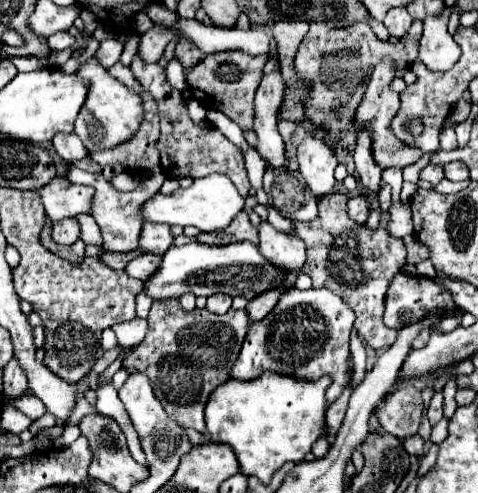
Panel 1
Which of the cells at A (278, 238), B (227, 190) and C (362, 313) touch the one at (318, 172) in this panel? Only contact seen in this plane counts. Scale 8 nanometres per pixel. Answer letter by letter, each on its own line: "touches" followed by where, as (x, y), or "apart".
A: apart
B: apart
C: touches (327, 194)

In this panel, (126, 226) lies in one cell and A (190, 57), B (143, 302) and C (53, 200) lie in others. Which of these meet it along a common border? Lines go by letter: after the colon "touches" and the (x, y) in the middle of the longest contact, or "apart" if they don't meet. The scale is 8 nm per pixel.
A: apart
B: apart
C: touches (86, 185)

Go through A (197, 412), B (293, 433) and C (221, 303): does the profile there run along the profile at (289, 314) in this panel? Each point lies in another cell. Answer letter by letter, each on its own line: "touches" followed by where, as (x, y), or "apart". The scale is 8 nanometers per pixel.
A: touches (240, 350)
B: touches (291, 376)
C: apart

